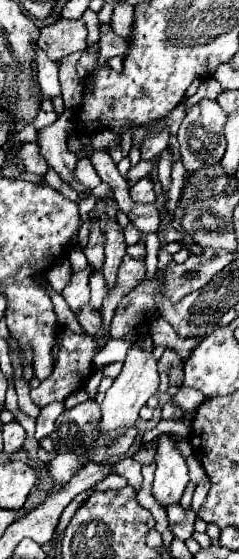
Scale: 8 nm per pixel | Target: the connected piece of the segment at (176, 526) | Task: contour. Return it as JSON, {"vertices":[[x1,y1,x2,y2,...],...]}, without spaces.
{"vertices":[[175,504,175,508,167,508,167,518,169,518,169,530,175,538,187,540,193,534,193,522,195,522,193,510,185,512,179,504]]}

